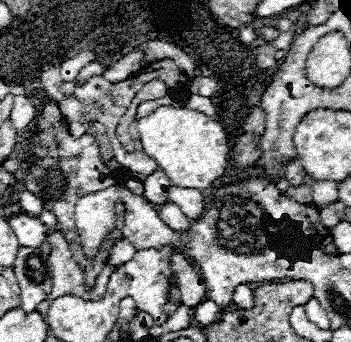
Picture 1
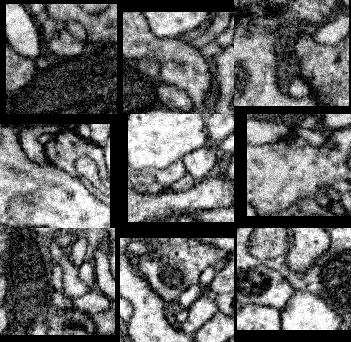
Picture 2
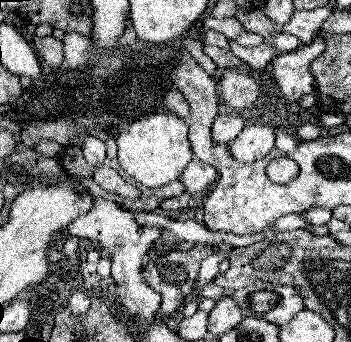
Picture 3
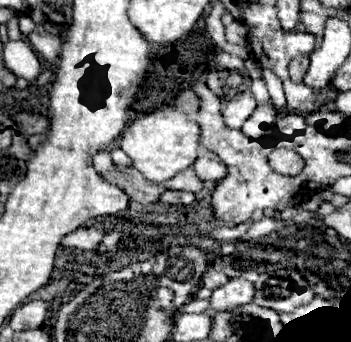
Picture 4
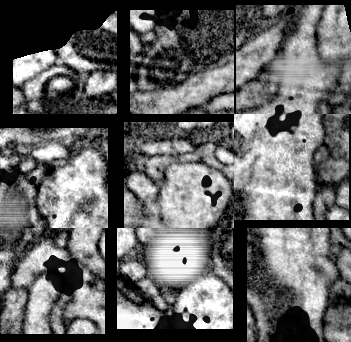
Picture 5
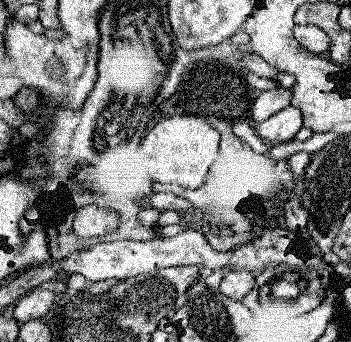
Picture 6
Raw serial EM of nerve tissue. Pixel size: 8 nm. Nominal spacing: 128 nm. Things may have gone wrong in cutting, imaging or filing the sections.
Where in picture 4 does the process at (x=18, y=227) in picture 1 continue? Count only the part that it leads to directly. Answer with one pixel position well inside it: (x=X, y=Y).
(x=191, y=328)

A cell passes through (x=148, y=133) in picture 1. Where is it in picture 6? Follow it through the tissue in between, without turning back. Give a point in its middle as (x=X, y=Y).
(x=182, y=150)

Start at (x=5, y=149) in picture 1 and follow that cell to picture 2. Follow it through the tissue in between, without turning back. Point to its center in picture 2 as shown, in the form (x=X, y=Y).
(x=93, y=303)

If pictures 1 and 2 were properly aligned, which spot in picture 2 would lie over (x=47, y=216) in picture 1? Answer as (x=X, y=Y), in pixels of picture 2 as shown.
(x=195, y=290)

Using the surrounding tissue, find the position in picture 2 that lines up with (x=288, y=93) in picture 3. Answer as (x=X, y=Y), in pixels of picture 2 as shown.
(x=290, y=81)

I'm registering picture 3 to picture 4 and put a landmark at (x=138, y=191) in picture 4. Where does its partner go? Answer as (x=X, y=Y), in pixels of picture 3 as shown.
(x=136, y=196)

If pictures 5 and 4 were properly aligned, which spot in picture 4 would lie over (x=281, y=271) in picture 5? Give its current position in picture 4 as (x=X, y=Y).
(x=109, y=45)

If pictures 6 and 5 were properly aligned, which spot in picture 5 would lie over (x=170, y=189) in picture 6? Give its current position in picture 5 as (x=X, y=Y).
(x=185, y=158)

